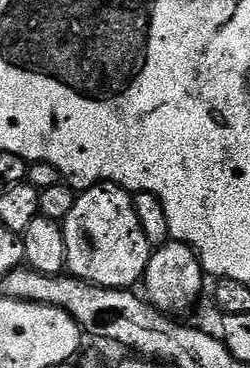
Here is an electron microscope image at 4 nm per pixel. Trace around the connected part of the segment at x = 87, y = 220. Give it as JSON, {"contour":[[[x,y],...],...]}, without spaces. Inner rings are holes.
{"contour":[[[101,182],[78,194],[72,212],[62,223],[64,244],[68,248],[66,270],[83,282],[104,288],[128,290],[146,277],[152,247],[140,220],[136,220],[136,208],[131,191],[114,182]]]}

